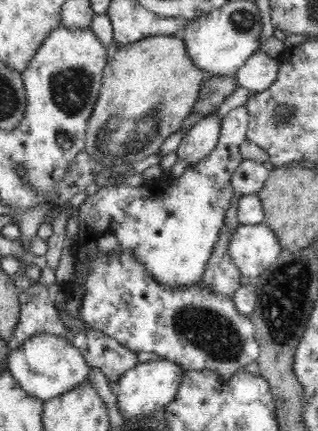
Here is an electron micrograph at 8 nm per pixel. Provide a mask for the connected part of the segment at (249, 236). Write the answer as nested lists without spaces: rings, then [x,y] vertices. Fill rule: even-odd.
[[[264,222],[253,225],[239,224],[231,234],[231,238],[228,244],[228,255],[239,268],[240,274],[249,276],[252,281],[259,277],[281,254],[280,241]]]

